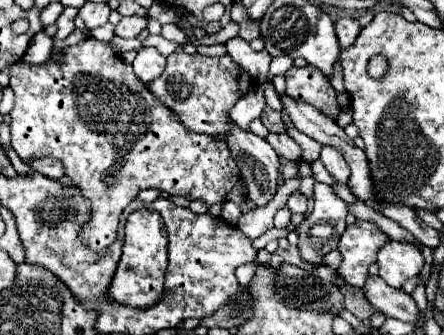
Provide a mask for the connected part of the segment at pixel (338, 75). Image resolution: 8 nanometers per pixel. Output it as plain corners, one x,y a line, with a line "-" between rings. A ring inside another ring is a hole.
337,59
337,63
333,65
333,79
331,79
331,85
335,87
337,93
345,91
345,87
343,87
343,67
341,67
341,61
339,61
339,59

